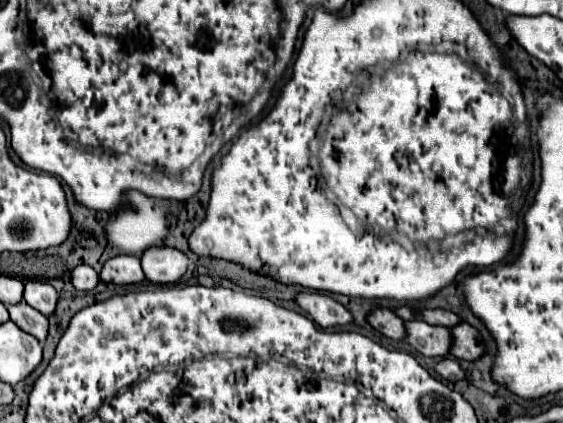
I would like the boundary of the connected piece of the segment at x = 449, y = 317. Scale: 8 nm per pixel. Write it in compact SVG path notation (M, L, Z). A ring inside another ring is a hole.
M425 309L423 311L423 321L429 325L441 325L441 327L455 327L461 323L461 317L455 315L453 311L445 309Z

